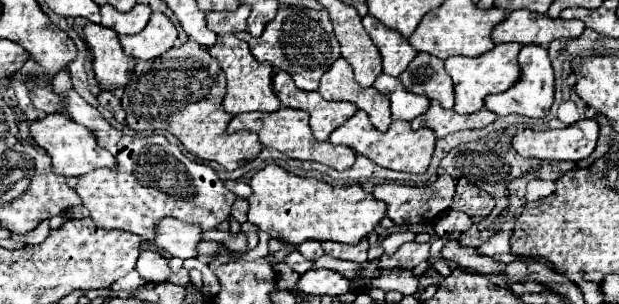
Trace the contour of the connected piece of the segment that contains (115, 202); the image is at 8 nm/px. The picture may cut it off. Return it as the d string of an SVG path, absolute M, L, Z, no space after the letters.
M74 89L60 93L60 99L66 103L68 115L76 123L88 127L98 145L108 149L118 161L118 169L90 171L82 175L80 183L76 185L82 205L90 211L90 217L98 227L122 229L144 237L152 233L154 223L162 217L176 217L184 223L202 225L202 231L216 229L218 223L230 219L236 197L224 187L210 165L186 157L184 151L172 145L162 133L150 137L130 137L114 129Z

